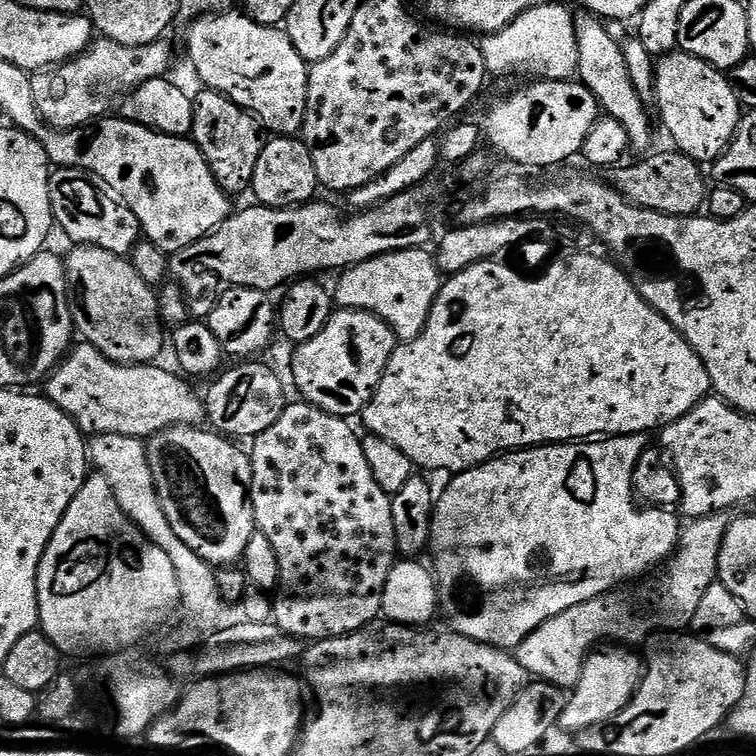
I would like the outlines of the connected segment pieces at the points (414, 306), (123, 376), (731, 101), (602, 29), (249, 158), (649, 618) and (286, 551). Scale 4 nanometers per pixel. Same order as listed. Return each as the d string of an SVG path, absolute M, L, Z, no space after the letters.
M424 246L403 248L395 254L383 252L381 256L371 256L361 264L343 269L339 276L340 281L334 287L335 303L340 308L373 312L391 326L400 342L411 342L422 334L442 283L436 257Z
M80 342L48 377L46 395L85 434L122 434L147 438L175 424L203 425L206 420L205 401L196 397L195 390L187 384L189 381L183 375L175 371L167 372L158 365L156 362L115 364L93 344Z
M679 50L669 56L661 56L656 60L656 99L654 107L660 111L660 120L664 123L666 131L672 135L677 149L685 156L695 160L701 166L711 165L728 149L731 144L736 127L740 125L742 105L740 99L734 94L731 82L721 69L707 64L705 60L694 58L688 52Z
M577 11L574 21L578 52L576 70L579 83L587 86L590 94L594 94L594 98L607 115L622 122L631 151L640 152L636 154L647 153L649 151L647 148L652 144L652 128L648 125L647 114L644 113L645 101L641 100L640 95L634 90L634 84L630 82L630 73L626 71L626 58L621 41L619 39L616 41L608 33L609 25L601 17L594 16L590 12Z
M200 90L200 93L195 93L192 105L194 106L194 122L192 123L190 139L206 158L218 186L222 191L229 194L235 194L235 192L247 193L252 186L254 166L258 166L258 154L262 154L266 143L266 136L262 131L260 121L251 112L247 112L245 108L238 106L233 100L222 95L221 92Z
M713 514L692 518L683 525L680 533L680 543L674 555L667 561L668 573L657 586L656 600L648 596L645 600L635 600L632 596L619 596L619 591L605 592L603 596L590 598L590 602L582 602L578 606L570 606L570 610L562 610L562 614L554 614L542 626L538 626L514 650L516 661L524 668L529 677L544 680L548 684L557 684L565 690L572 689L580 677L580 667L584 665L584 657L593 651L607 636L628 636L631 632L647 637L657 630L684 630L689 627L694 610L701 604L706 590L718 580L718 554L722 550L722 538L726 534L730 520L727 515Z
M303 402L289 403L284 413L262 434L251 441L252 457L252 509L256 515L257 529L270 538L270 546L274 546L274 554L278 558L280 583L274 596L274 623L286 634L298 637L302 642L328 640L332 636L345 636L357 632L373 623L381 615L382 590L386 590L386 578L393 564L398 559L396 551L396 535L394 534L394 514L392 513L392 497L387 496L374 482L374 474L370 474L370 466L366 462L366 454L362 454L361 437L351 428L349 421L342 416L332 416L328 412L318 410L313 404Z

